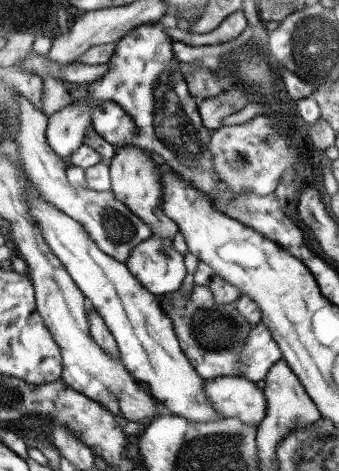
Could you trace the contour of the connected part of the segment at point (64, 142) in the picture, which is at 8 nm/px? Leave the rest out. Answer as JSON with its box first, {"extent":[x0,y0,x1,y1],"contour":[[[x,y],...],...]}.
{"extent":[45,99,91,160],"contour":[[[79,99],[47,118],[45,141],[55,155],[66,160],[82,143],[85,128],[91,125],[91,103]]]}

